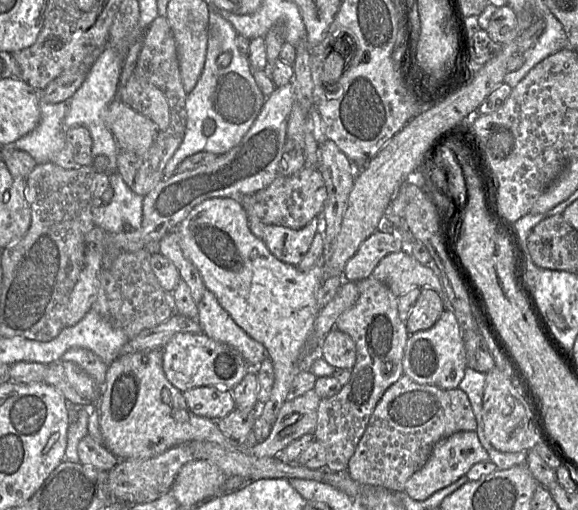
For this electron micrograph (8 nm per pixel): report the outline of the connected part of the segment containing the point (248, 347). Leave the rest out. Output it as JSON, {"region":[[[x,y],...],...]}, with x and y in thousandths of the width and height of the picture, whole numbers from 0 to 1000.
{"region":[[[355,567],[351,575],[351,582],[348,590],[341,596],[343,600],[343,629],[348,639],[348,651],[358,657],[362,663],[382,671],[393,676],[398,676],[410,684],[426,706],[431,727],[439,722],[443,724],[443,735],[445,735],[445,720],[452,714],[453,708],[464,702],[462,686],[460,682],[448,671],[441,669],[438,663],[434,663],[405,627],[403,624],[394,616],[394,612],[381,598],[377,592],[374,580],[360,567]]]}

